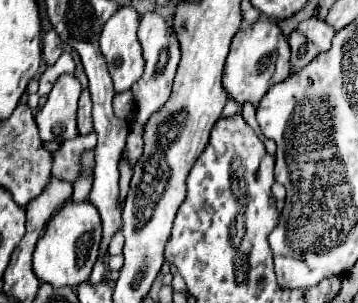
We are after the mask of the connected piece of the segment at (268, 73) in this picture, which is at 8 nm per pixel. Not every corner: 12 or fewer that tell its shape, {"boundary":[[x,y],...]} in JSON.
{"boundary":[[275,21],[243,25],[231,43],[223,87],[257,105],[291,73]]}

